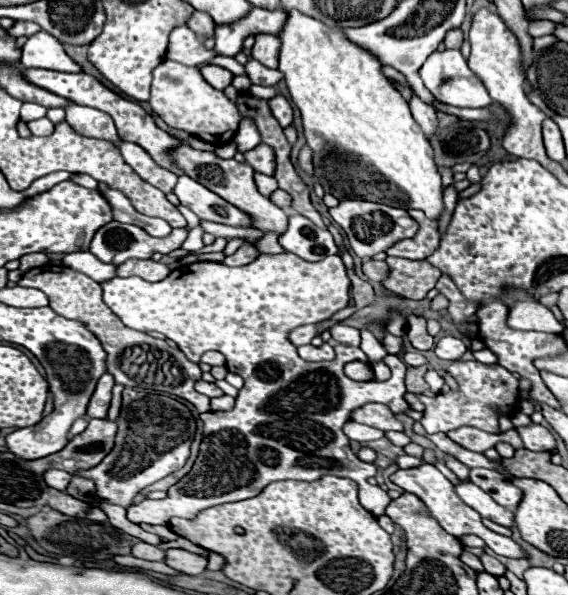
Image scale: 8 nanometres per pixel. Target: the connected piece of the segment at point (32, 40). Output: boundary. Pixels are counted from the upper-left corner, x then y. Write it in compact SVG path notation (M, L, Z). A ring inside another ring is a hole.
M44 30L36 32L22 46L20 64L24 68L46 68L58 72L80 72L82 68L64 52L64 46Z

